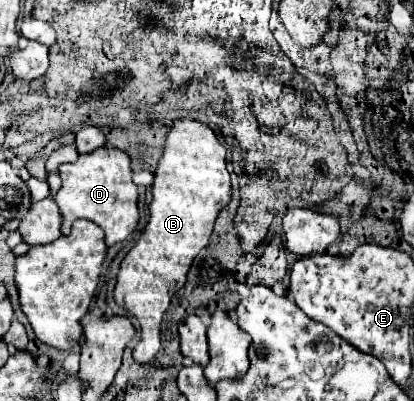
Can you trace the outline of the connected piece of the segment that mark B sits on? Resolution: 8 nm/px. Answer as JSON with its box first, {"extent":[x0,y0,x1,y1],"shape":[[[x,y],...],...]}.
{"extent":[114,119,232,365],"shape":[[[176,119],[154,173],[150,219],[142,237],[122,261],[114,291],[116,305],[126,309],[140,323],[142,337],[134,347],[136,363],[146,365],[160,351],[162,317],[176,291],[184,287],[194,257],[208,245],[214,221],[230,199],[232,183],[226,169],[226,149],[216,133],[206,123]]]}

